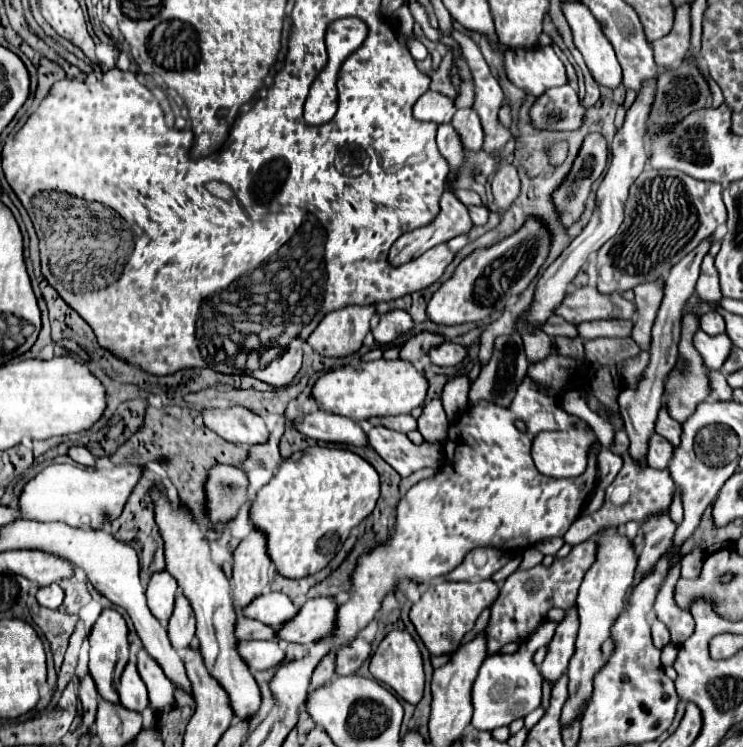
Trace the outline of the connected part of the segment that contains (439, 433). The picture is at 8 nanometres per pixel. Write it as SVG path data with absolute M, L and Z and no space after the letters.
M433 398L431 402L423 406L423 414L419 416L417 422L419 422L419 432L423 434L425 442L429 444L445 442L449 424L447 424L447 416L439 398Z

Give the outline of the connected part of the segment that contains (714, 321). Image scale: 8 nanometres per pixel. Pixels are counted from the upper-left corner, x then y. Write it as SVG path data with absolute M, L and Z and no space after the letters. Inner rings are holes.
M715 310L707 312L701 316L701 330L715 336L715 334L723 334L725 332L725 320L721 314L717 314Z

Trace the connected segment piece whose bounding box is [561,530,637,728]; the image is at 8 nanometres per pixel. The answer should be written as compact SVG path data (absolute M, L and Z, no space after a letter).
M603 530L597 534L595 540L599 542L599 560L589 568L577 596L577 612L579 612L579 636L577 648L569 662L569 698L561 712L561 726L569 726L575 720L583 718L583 712L593 694L593 678L595 674L607 664L601 652L601 644L611 636L611 626L615 624L617 616L623 612L625 596L631 586L631 578L635 574L635 550L625 534L619 530Z

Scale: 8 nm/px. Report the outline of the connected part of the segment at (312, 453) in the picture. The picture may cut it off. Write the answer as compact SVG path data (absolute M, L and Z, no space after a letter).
M311 446L283 460L279 472L269 480L269 484L265 484L257 492L249 516L251 524L267 536L267 554L275 564L277 572L285 578L295 580L323 570L341 550L349 532L355 526L359 526L365 516L373 512L377 498L379 498L379 474L369 462L365 462L361 456L349 450Z

